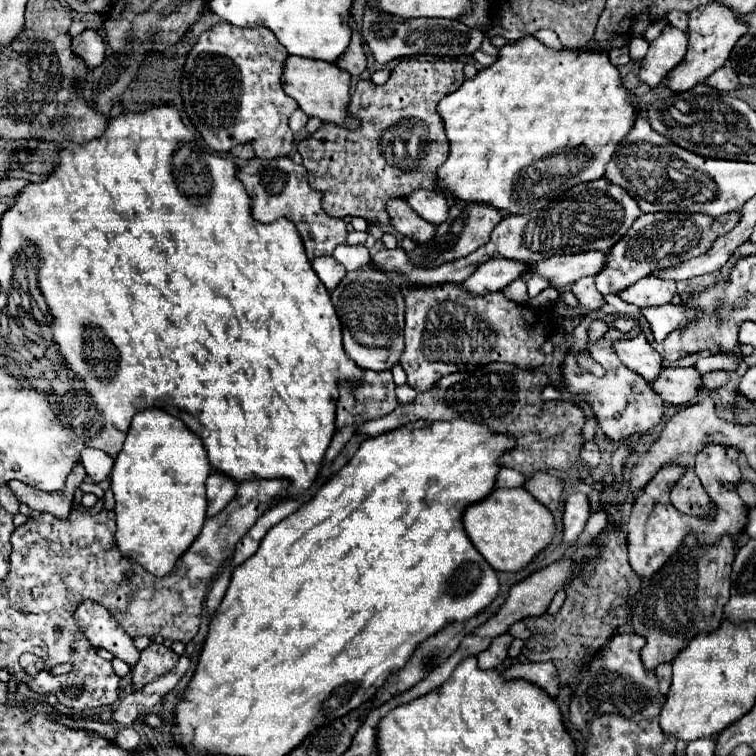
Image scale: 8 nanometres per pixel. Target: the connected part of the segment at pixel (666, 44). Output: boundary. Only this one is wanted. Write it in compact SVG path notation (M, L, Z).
M673 25L665 27L661 35L649 43L649 51L641 61L639 77L651 87L659 85L667 77L667 73L681 63L685 51L687 51L687 35Z

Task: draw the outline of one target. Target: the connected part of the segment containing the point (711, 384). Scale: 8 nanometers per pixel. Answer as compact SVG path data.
M713 371L713 373L703 375L703 387L711 389L711 391L727 385L727 381L729 381L729 375L725 371Z

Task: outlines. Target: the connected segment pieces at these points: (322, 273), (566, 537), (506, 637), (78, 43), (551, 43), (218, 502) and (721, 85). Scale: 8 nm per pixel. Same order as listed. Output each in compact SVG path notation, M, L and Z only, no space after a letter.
M319 257L313 261L313 269L319 275L319 279L323 281L323 285L333 291L337 287L337 283L345 277L347 269L341 267L341 263L337 263L337 259L333 257Z
M573 493L567 497L565 503L565 531L563 531L563 541L571 541L575 543L577 537L581 535L581 531L585 529L585 523L591 515L589 509L589 497L585 493Z
M509 633L499 635L499 637L489 645L489 649L485 649L481 655L477 655L479 667L481 667L481 669L495 669L497 665L501 665L501 663L507 659L507 651L509 651L511 641L513 641L513 637L511 637Z
M87 29L73 39L71 51L77 57L81 57L89 69L101 65L105 59L105 43L103 43L101 35L93 29Z
M550 29L538 30L533 34L533 36L549 48L553 48L555 50L562 50L564 48L557 34Z
M211 473L207 479L207 517L217 515L237 493L237 483L221 473Z
M723 65L719 67L709 79L707 79L707 85L717 89L717 91L733 91L739 87L739 79L735 75L735 71L729 67L729 65Z

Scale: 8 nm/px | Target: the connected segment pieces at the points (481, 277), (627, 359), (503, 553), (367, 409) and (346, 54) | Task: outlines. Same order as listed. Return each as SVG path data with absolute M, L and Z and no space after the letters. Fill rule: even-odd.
M489 259L481 269L463 281L463 287L475 295L503 291L511 281L521 279L525 271L529 271L529 263L513 259Z
M639 333L635 339L617 341L613 347L625 367L639 373L647 383L653 383L663 369L663 357L647 343L643 333Z
M495 489L487 499L467 507L463 525L477 547L495 571L525 569L555 537L555 521L551 511L539 503L527 489Z
M365 371L365 381L359 387L343 383L341 397L337 401L337 425L365 423L367 419L379 419L389 415L399 403L395 399L395 383L391 371L375 373Z
M353 31L353 39L349 43L349 47L343 51L343 55L335 61L337 67L349 71L351 75L361 75L367 67L367 57L363 53L363 45L361 45L361 37L357 31Z

